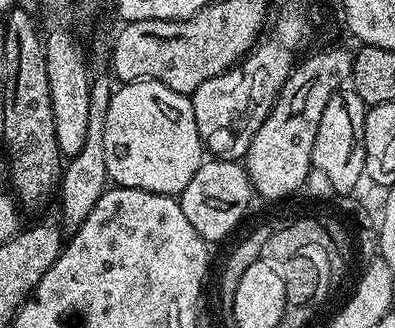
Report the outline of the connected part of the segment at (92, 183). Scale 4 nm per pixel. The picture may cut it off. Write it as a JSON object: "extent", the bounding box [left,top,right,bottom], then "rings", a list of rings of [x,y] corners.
{"extent":[57,76,114,231],"rings":[[[94,76],[91,81],[91,108],[87,115],[87,139],[83,141],[83,147],[75,156],[68,158],[63,165],[63,174],[57,189],[59,195],[59,205],[61,207],[60,224],[69,231],[75,231],[83,222],[87,215],[95,207],[105,192],[109,183],[109,172],[107,171],[107,155],[103,147],[103,135],[105,134],[105,124],[107,123],[107,107],[111,103],[114,90],[109,89],[110,78],[108,76]]]}

